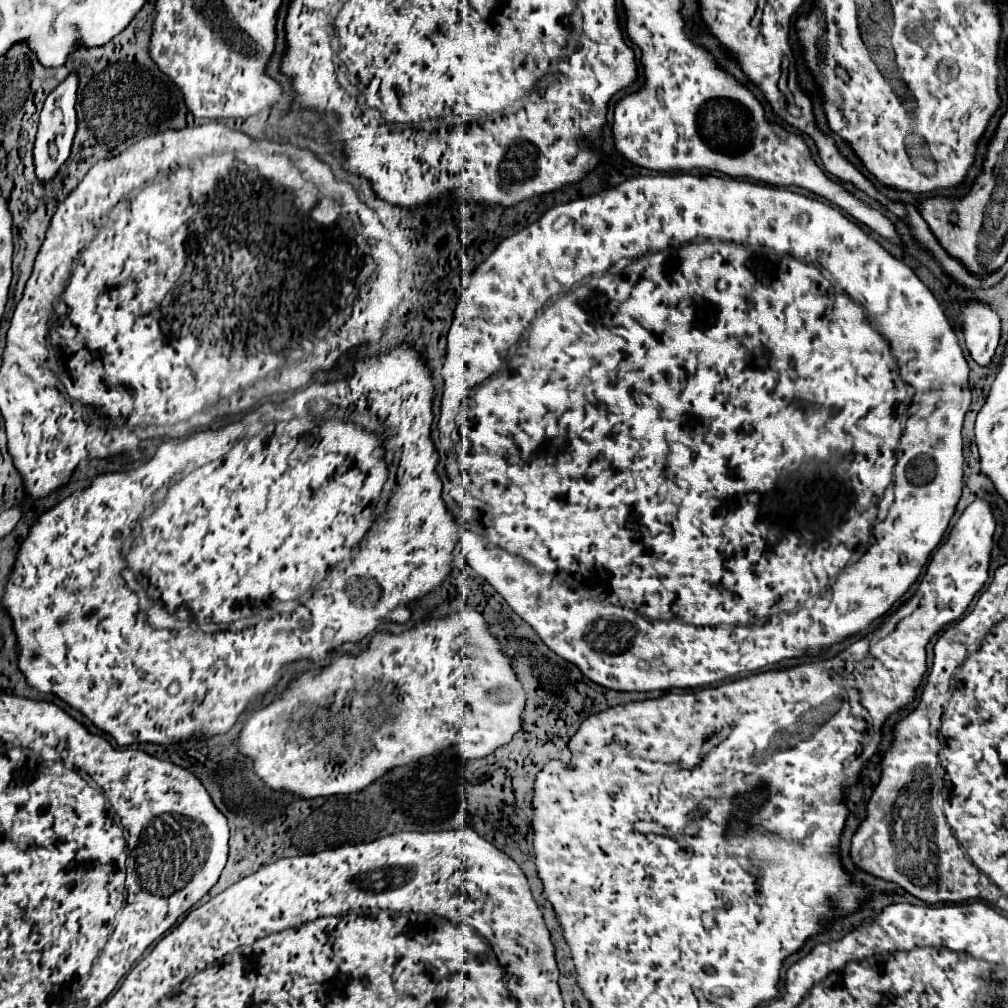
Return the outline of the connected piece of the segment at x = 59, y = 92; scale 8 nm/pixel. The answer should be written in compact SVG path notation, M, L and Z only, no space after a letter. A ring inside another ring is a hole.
M72 73L62 81L44 101L44 109L40 113L40 127L34 143L34 165L36 165L36 177L42 185L52 183L54 177L58 175L60 167L66 163L70 157L74 133L76 133L76 89L78 89L78 77Z

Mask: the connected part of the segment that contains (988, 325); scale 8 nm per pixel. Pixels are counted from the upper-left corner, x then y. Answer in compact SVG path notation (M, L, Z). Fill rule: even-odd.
M966 303L962 309L962 319L966 347L972 359L980 365L988 365L1000 337L998 315L986 303Z

